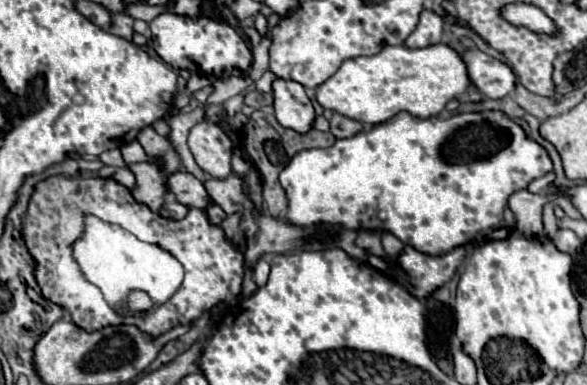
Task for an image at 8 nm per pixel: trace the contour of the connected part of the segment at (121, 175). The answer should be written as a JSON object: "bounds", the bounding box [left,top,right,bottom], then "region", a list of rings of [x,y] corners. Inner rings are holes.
{"bounds":[99,167,135,189],"region":[[[101,167],[99,177],[115,177],[121,185],[127,185],[129,189],[135,187],[135,175],[127,167]]]}

